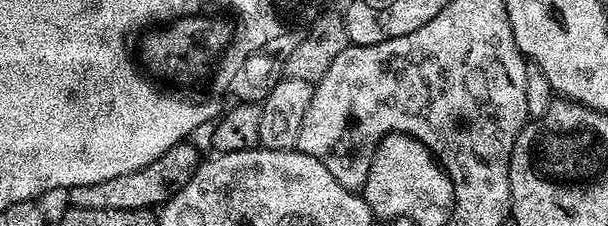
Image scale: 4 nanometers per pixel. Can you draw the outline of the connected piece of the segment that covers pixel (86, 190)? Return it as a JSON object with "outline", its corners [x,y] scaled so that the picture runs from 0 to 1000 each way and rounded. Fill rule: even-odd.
{"outline":[[[314,628],[270,655],[265,699],[219,752],[219,770],[192,770],[192,788],[173,788],[173,805],[146,805],[146,823],[112,832],[118,920],[140,929],[232,929],[260,925],[293,858],[298,823],[317,788],[331,721],[331,673]]]}

